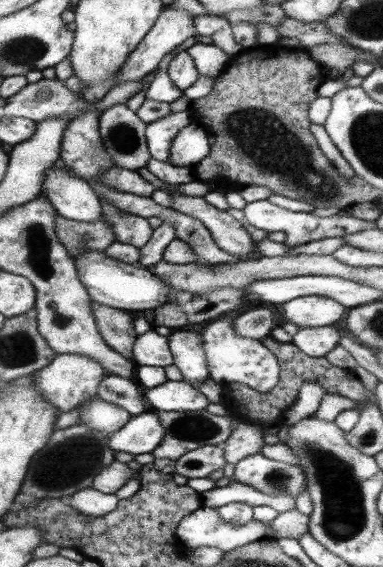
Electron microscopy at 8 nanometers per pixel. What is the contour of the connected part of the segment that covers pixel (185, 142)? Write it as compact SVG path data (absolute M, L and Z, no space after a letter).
M191 122L172 139L169 164L194 167L209 155L210 148L207 130L201 124Z

